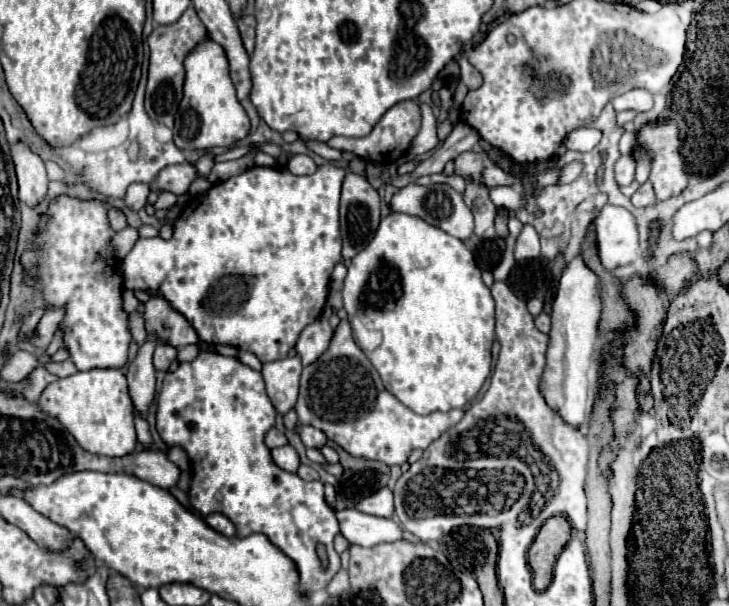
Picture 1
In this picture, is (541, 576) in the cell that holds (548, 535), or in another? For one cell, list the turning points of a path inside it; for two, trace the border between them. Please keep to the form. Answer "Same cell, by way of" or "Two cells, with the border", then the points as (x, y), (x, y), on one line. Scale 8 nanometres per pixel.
Same cell, by way of (544, 556)

